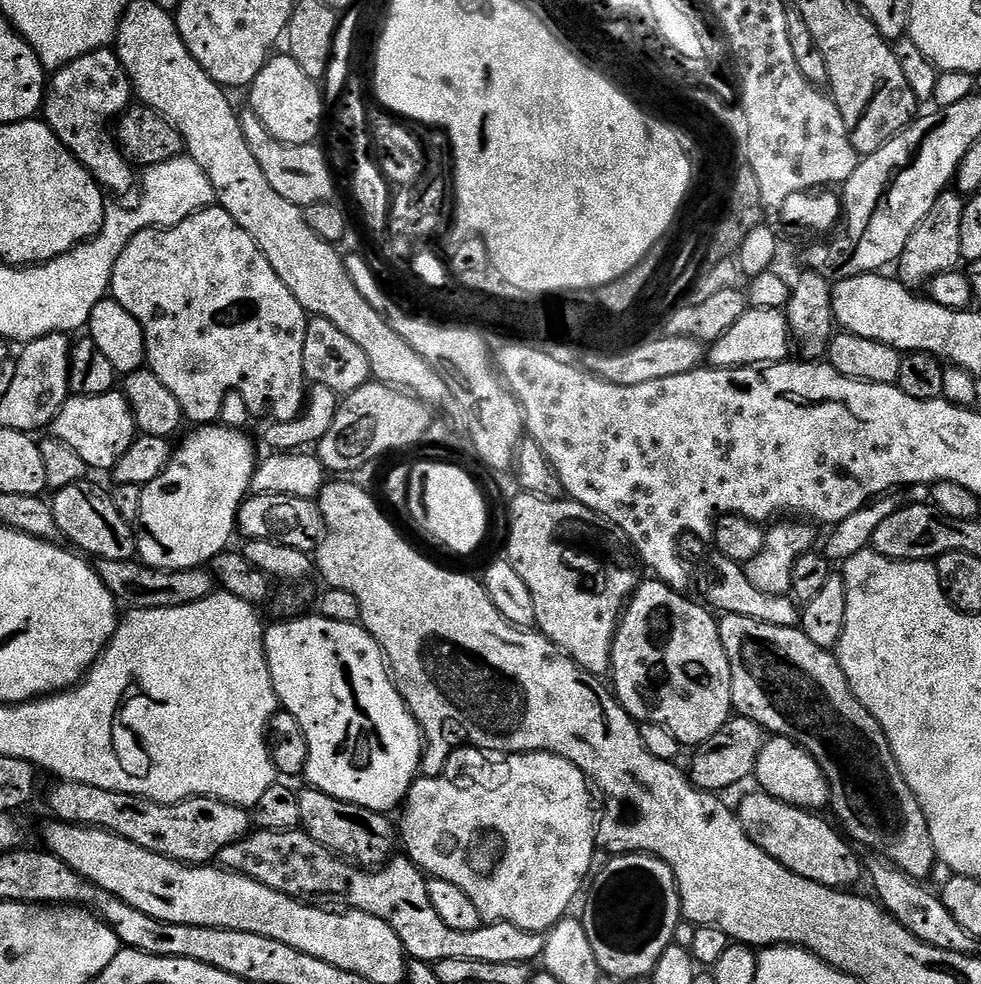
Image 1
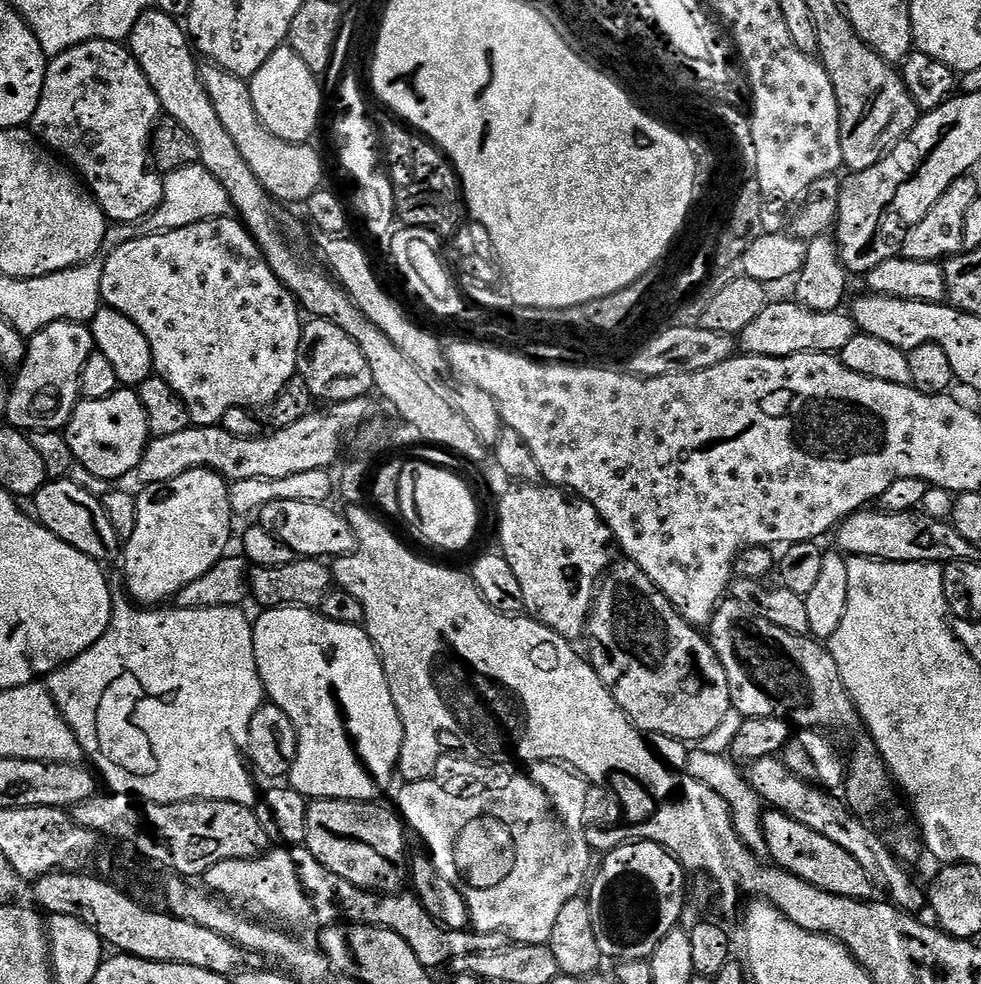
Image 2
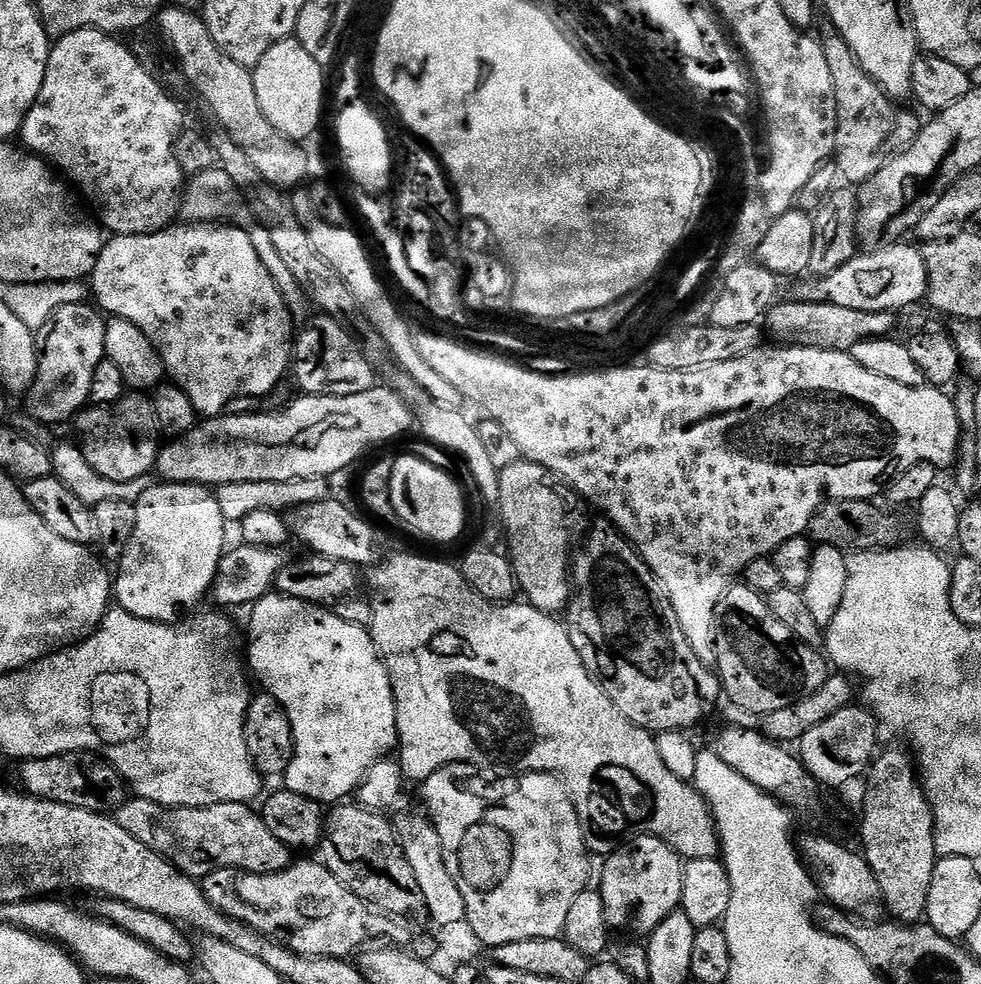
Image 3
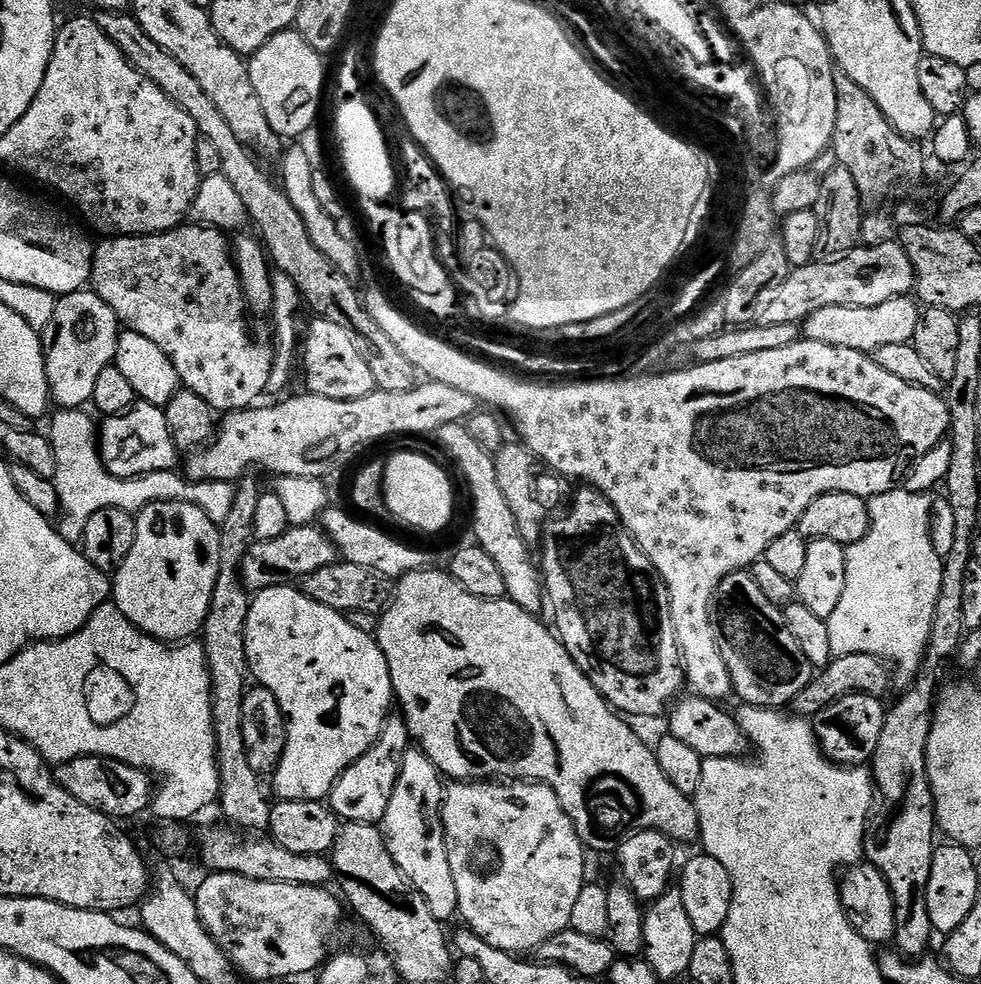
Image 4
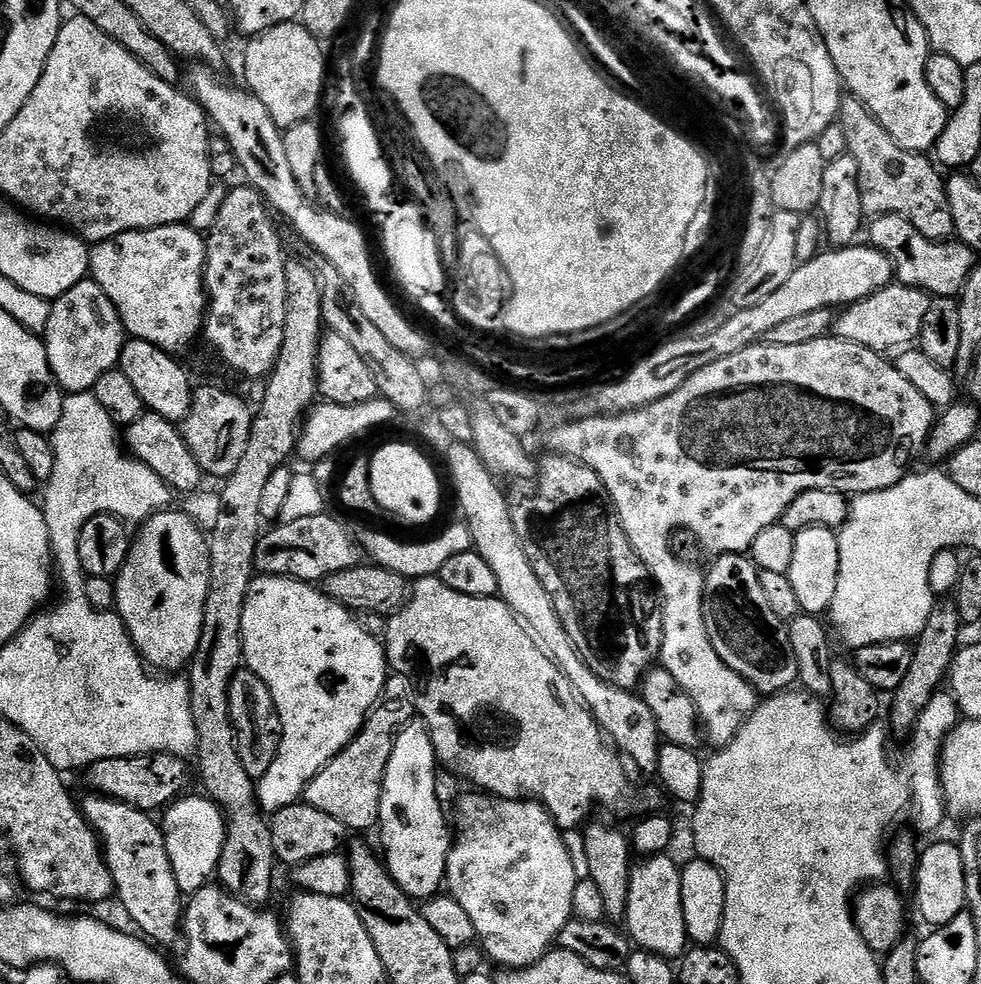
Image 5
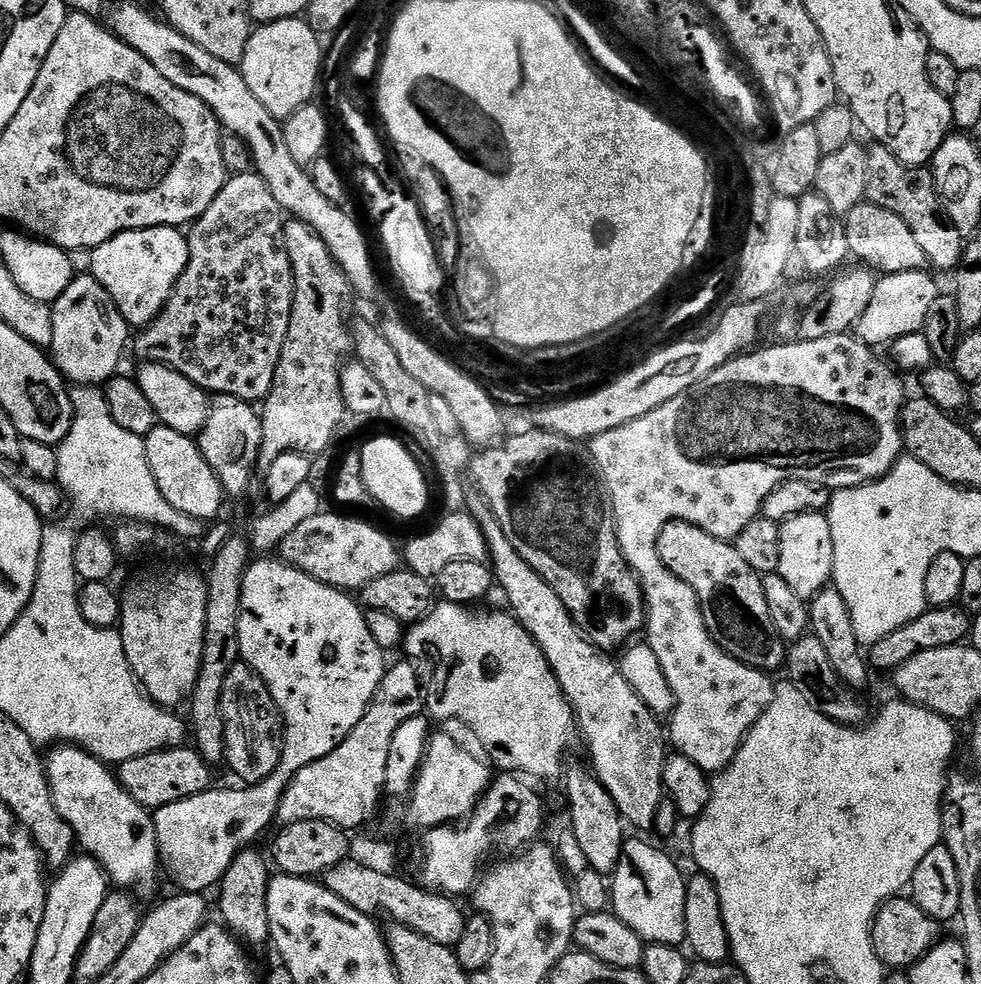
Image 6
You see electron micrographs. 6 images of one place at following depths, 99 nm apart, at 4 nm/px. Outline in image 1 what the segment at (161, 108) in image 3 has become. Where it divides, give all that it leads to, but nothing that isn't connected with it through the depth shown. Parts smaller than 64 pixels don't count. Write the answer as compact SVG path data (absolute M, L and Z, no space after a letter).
M99 48L82 58L76 58L64 68L55 69L53 78L46 88L42 105L42 119L52 127L52 133L74 153L76 160L91 172L105 193L128 192L132 188L133 165L124 159L123 151L114 135L114 121L128 111L134 100L134 89L122 62L112 48Z

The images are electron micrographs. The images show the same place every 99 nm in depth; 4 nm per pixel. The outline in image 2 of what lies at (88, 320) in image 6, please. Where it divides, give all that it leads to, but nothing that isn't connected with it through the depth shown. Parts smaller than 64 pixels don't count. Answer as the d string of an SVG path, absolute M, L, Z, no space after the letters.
M59 320L40 332L31 333L26 344L24 363L15 373L8 393L7 423L25 434L38 431L60 432L67 429L72 411L80 403L80 375L86 358L94 350L92 329L87 323Z

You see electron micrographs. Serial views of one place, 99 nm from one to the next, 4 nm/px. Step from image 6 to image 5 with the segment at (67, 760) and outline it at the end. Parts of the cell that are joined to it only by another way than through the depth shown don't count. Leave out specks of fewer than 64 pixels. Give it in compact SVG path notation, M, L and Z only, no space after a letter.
M88 794L82 800L82 811L100 838L104 860L112 875L114 896L120 899L125 914L153 945L164 946L160 944L172 944L175 940L177 943L182 936L182 893L166 854L163 827L157 821L155 824L149 813L99 794Z

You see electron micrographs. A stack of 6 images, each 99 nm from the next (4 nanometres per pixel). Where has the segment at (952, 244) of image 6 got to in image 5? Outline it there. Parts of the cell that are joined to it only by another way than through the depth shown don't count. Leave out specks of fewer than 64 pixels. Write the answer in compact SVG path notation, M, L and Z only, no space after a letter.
M848 94L841 99L838 123L842 126L842 134L846 134L847 155L852 156L858 164L858 186L865 217L901 216L909 220L914 230L921 232L927 240L947 241L955 233L956 227L954 214L950 214L946 180L943 175L940 177L941 169L925 153L911 152L898 146L898 142L886 134L884 127L873 118L857 96Z

